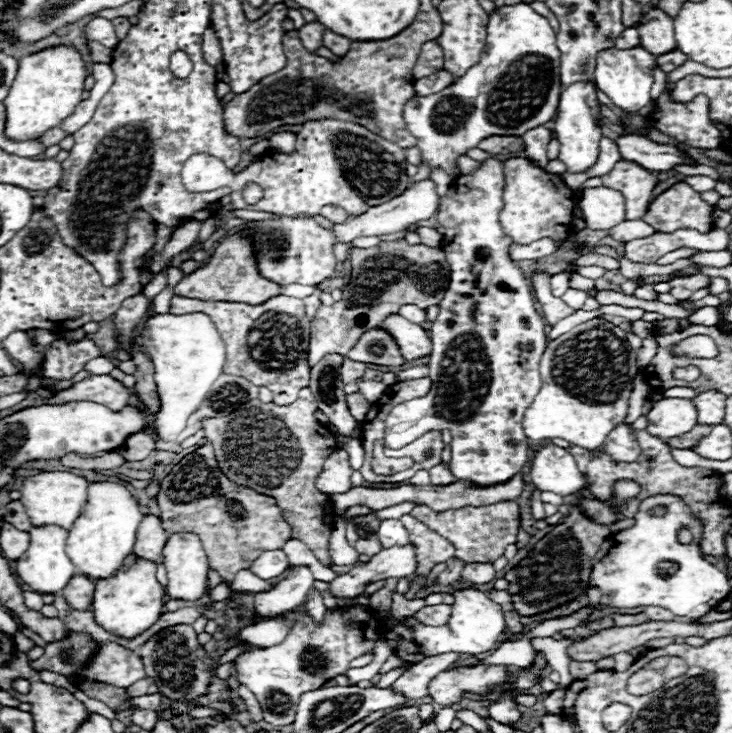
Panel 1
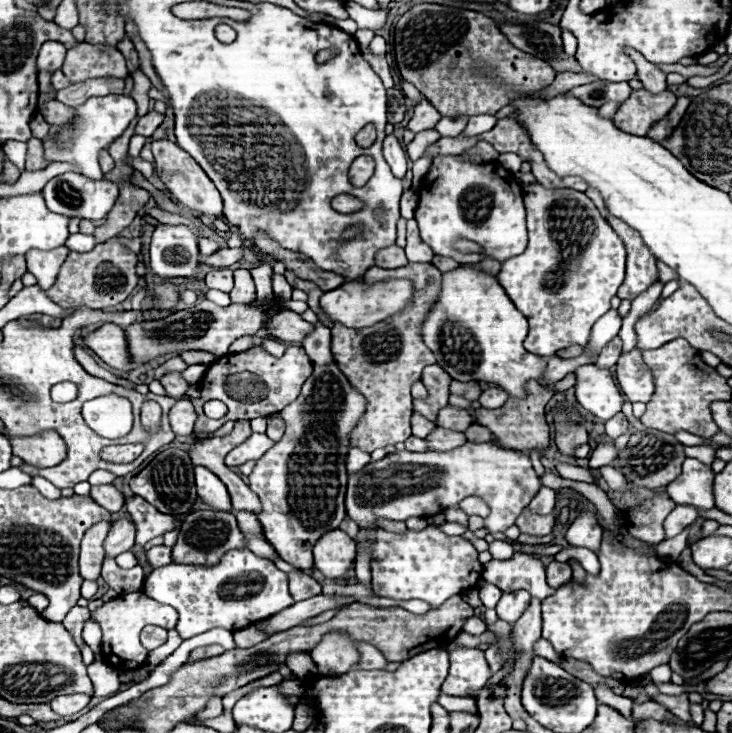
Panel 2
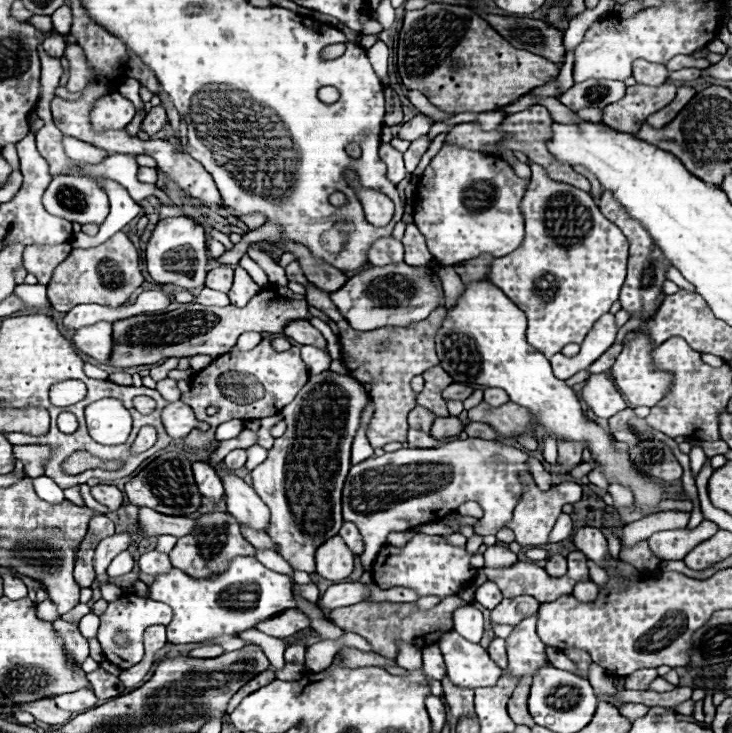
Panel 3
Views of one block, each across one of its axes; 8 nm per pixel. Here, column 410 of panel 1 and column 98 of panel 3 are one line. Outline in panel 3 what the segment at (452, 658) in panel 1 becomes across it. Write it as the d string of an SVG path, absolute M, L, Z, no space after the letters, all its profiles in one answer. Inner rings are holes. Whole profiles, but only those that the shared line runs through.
M98 666L94 672L86 674L86 678L90 680L92 690L94 690L96 698L100 698L100 700L108 700L108 698L114 698L114 696L118 696L118 694L124 692L122 682L120 682L114 674L106 672L106 670L100 668L100 666Z

